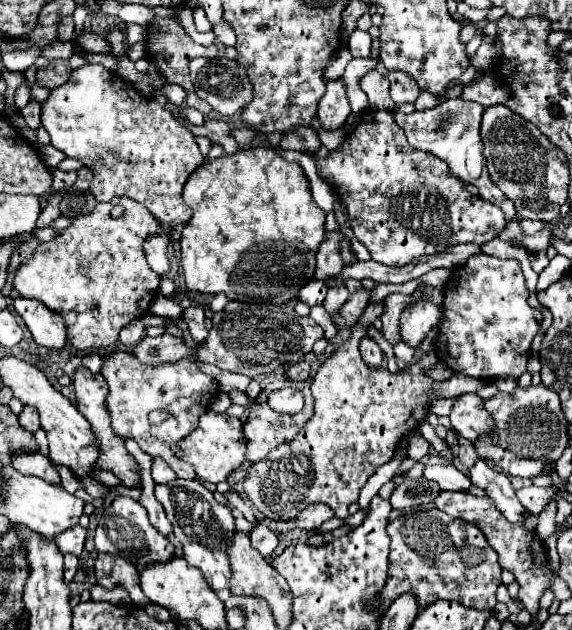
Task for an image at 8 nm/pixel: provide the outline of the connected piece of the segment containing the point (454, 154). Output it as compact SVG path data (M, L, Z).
M447 99L443 105L437 105L429 111L413 111L413 113L401 113L401 111L393 111L393 119L397 121L399 127L405 129L407 141L421 151L433 153L439 159L447 161L451 171L467 181L473 183L479 191L481 197L497 207L501 207L501 211L505 213L507 223L513 221L517 217L515 205L513 201L509 201L501 189L497 189L489 177L489 171L485 169L485 157L483 157L483 145L481 145L481 137L479 137L479 123L481 123L481 115L483 115L483 105L473 103L473 101L463 101L463 99Z

